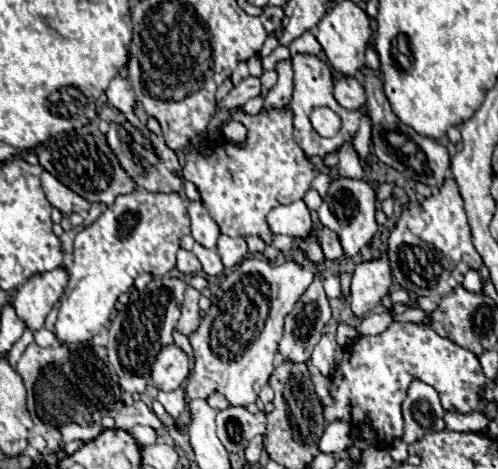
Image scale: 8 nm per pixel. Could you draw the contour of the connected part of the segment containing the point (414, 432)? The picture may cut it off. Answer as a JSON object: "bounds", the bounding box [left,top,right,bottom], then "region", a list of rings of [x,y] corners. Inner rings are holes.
{"bounds":[402,380,444,442],"region":[[[420,380],[412,382],[408,388],[408,396],[402,402],[404,416],[404,442],[418,440],[428,432],[438,432],[444,428],[444,410],[438,394],[432,386],[422,384]]]}

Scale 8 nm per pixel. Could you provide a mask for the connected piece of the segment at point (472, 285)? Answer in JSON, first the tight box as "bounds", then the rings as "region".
{"bounds":[462,270,482,294],"region":[[[474,270],[466,272],[462,286],[464,286],[468,292],[476,292],[476,294],[480,294],[480,292],[482,292],[482,278],[480,278],[480,274],[474,272]]]}

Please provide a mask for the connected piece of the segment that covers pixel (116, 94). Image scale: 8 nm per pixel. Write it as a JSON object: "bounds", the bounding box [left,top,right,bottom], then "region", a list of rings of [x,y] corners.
{"bounds":[106,76,136,114],"region":[[[122,76],[112,78],[112,82],[106,90],[106,96],[108,96],[108,102],[124,114],[130,114],[136,106],[136,98],[134,98],[134,90],[130,86],[130,80],[126,80]]]}

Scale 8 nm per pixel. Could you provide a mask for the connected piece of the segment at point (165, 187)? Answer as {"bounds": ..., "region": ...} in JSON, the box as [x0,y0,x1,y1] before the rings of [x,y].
{"bounds":[106,122,184,192],"region":[[[112,122],[110,124],[110,130],[106,132],[106,138],[108,138],[108,146],[112,148],[112,152],[116,154],[120,166],[126,170],[126,174],[134,180],[136,188],[144,188],[148,192],[180,192],[184,188],[184,182],[182,182],[182,176],[180,176],[180,162],[178,162],[178,156],[174,150],[170,150],[166,144],[164,144],[164,138],[160,136],[150,136],[150,140],[142,140],[136,142],[132,132],[126,130],[122,124],[118,122]]]}

